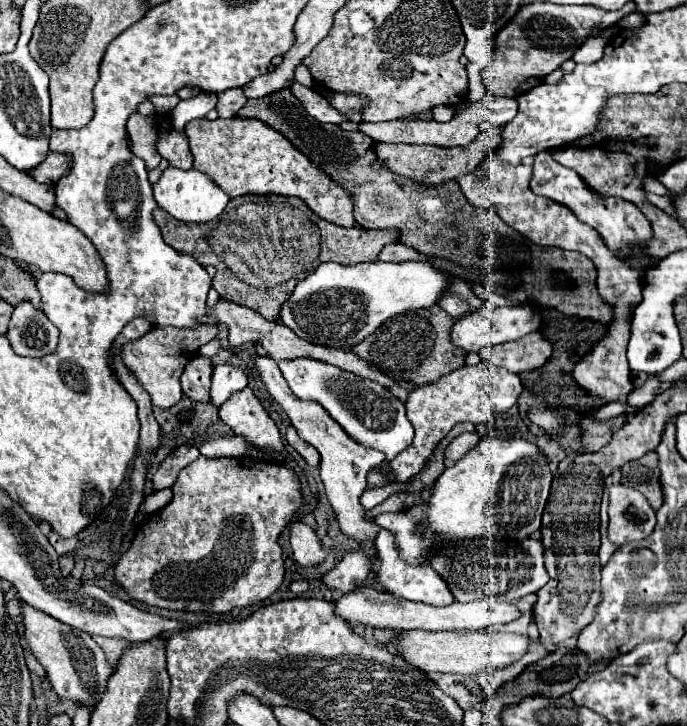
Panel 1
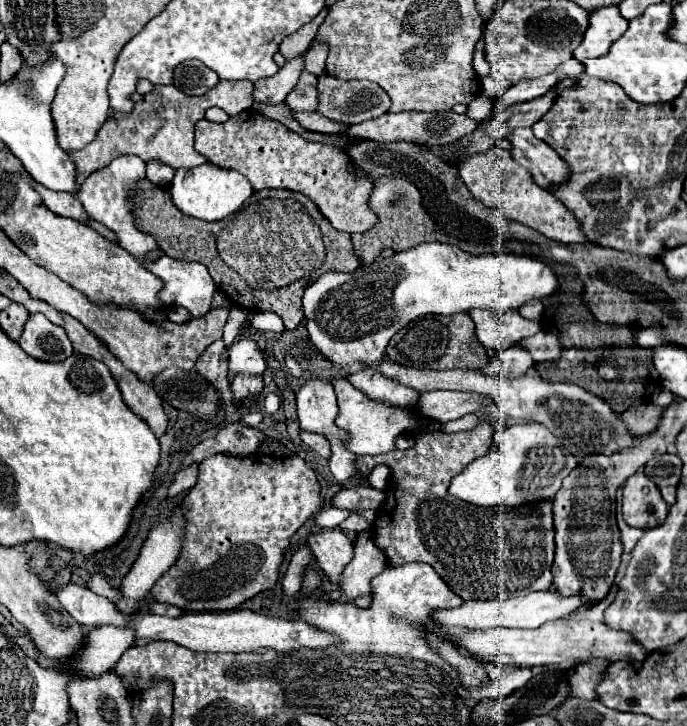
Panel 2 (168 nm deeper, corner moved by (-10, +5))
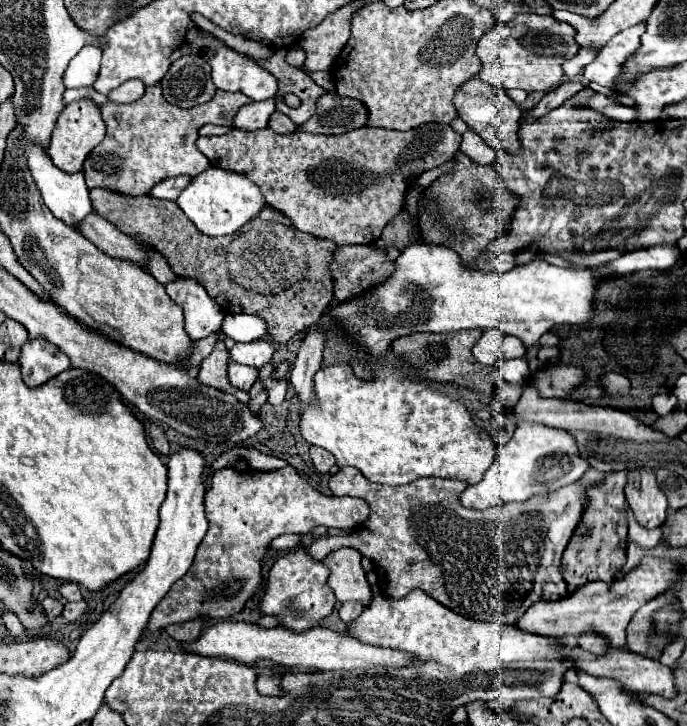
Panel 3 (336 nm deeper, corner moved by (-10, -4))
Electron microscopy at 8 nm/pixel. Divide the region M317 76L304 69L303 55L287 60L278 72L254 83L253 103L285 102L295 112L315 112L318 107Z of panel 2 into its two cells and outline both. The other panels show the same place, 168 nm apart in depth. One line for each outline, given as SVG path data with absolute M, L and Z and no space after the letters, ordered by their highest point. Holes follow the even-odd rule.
M301 55L287 60L270 78L257 80L252 91L253 103L275 105L284 102L288 93L296 87L303 69L304 59Z
M303 69L296 87L288 93L285 104L295 112L315 112L318 107L317 76Z

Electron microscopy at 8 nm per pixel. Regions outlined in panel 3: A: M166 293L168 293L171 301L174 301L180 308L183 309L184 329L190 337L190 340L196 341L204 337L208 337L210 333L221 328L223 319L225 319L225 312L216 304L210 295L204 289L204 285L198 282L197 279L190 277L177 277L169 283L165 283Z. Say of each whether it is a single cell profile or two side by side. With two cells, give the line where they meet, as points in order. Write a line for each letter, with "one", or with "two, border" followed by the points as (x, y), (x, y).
A: one

